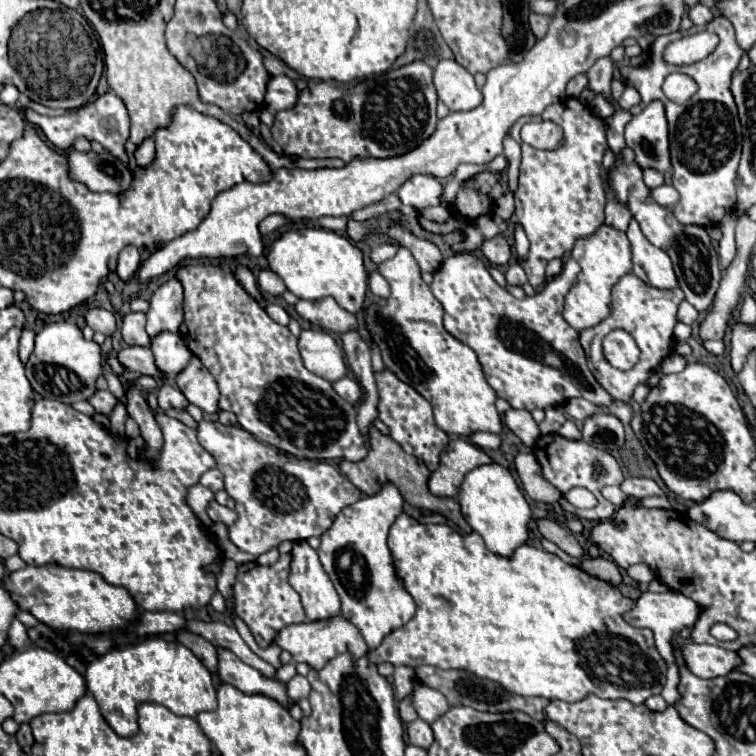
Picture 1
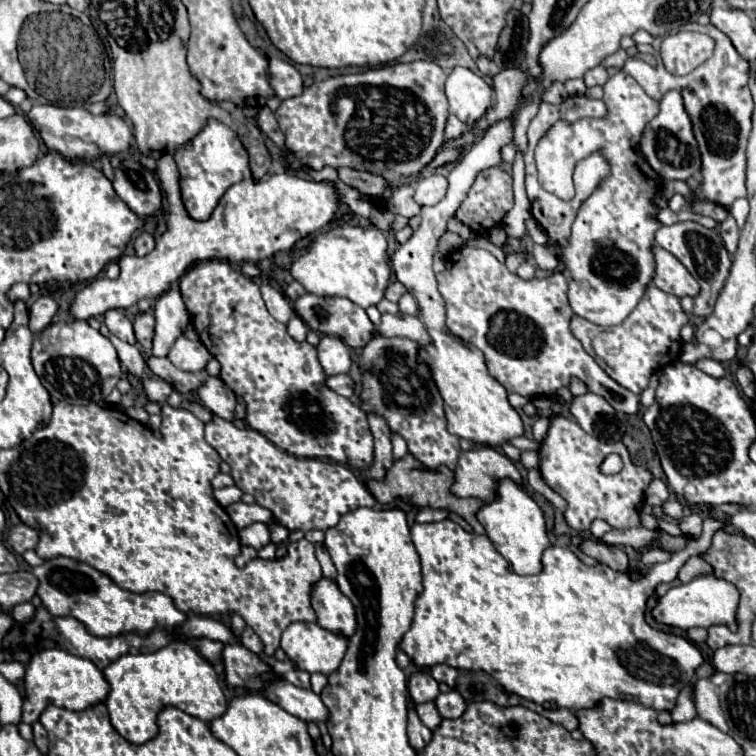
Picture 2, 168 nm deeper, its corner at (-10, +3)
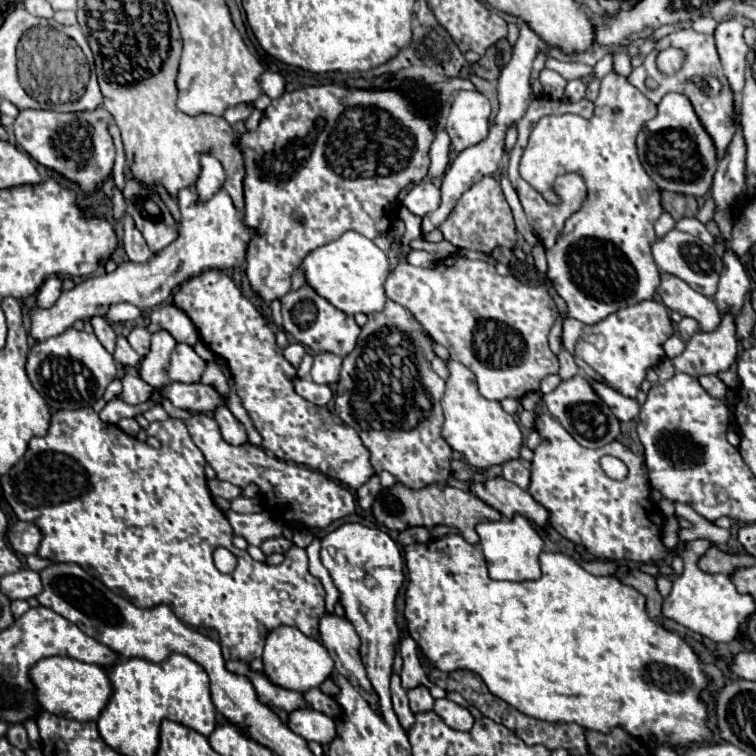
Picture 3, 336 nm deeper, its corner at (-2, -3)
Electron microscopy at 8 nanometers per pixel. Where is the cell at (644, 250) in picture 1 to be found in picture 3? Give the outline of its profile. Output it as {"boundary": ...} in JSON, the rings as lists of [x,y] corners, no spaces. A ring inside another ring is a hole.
{"boundary":[[[662,273],[658,295],[668,309],[678,311],[682,317],[696,319],[700,331],[714,331],[720,325],[722,315],[716,303],[672,275]]]}

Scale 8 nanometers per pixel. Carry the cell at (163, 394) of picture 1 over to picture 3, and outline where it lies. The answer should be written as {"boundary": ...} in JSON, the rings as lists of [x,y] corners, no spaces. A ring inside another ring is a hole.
{"boundary":[[[124,375],[122,393],[118,395],[118,399],[130,405],[138,405],[138,403],[146,403],[148,395],[152,395],[152,391],[148,391],[148,383],[144,383],[138,375]]]}

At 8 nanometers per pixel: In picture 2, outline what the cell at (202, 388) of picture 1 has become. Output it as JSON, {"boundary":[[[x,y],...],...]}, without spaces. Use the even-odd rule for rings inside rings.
{"boundary":[[[206,375],[206,379],[200,383],[196,393],[198,393],[198,399],[202,401],[202,405],[206,409],[210,409],[214,415],[234,421],[236,427],[246,427],[244,421],[234,417],[236,395],[232,393],[232,389],[228,389],[228,385],[224,385],[224,381],[220,377]]]}

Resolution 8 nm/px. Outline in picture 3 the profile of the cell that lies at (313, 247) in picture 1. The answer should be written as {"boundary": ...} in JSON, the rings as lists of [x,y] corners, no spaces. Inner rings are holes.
{"boundary":[[[346,231],[340,239],[312,251],[304,259],[302,269],[306,271],[306,283],[312,285],[316,293],[328,299],[336,309],[348,315],[370,315],[384,309],[384,281],[390,273],[388,257],[374,245],[374,241],[356,231]]]}

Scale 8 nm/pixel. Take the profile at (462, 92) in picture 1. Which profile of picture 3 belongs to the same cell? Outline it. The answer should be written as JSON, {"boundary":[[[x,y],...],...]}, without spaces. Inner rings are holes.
{"boundary":[[[458,91],[454,95],[444,127],[450,137],[450,149],[460,153],[484,141],[490,129],[490,113],[490,101],[482,93]]]}

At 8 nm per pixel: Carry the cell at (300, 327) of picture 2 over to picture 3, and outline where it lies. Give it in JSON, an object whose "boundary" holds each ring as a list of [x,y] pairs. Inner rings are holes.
{"boundary":[[[290,343],[290,345],[284,349],[284,357],[286,357],[294,367],[300,365],[304,353],[306,353],[306,349],[304,349],[304,345],[300,345],[300,343]]]}

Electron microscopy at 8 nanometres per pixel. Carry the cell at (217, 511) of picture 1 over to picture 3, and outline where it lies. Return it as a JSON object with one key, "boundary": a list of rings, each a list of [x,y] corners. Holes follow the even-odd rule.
{"boundary":[[[228,511],[228,521],[234,529],[236,535],[242,535],[250,545],[260,545],[262,541],[270,537],[280,537],[282,535],[282,523],[272,515],[272,513],[252,513],[252,515],[242,515]]]}

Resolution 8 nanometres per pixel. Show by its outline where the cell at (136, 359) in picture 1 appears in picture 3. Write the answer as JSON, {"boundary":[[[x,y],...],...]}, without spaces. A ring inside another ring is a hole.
{"boundary":[[[172,383],[164,387],[164,397],[170,399],[176,407],[192,413],[214,413],[216,407],[226,405],[224,397],[214,387],[204,383]]]}

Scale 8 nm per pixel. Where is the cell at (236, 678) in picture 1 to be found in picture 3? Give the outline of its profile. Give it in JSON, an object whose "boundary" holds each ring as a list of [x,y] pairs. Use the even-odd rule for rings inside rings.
{"boundary":[[[314,709],[292,711],[292,715],[288,715],[286,723],[292,731],[302,735],[304,739],[318,741],[320,745],[328,745],[336,737],[336,723],[330,717],[326,717],[324,713],[314,711]]]}

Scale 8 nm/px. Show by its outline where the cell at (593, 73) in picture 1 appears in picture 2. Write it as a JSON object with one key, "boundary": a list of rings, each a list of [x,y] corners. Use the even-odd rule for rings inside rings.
{"boundary":[[[598,65],[598,67],[594,67],[594,69],[590,69],[586,75],[584,75],[584,83],[586,83],[586,87],[594,87],[594,85],[604,85],[606,81],[608,81],[608,69],[606,67],[602,67],[602,65]]]}

